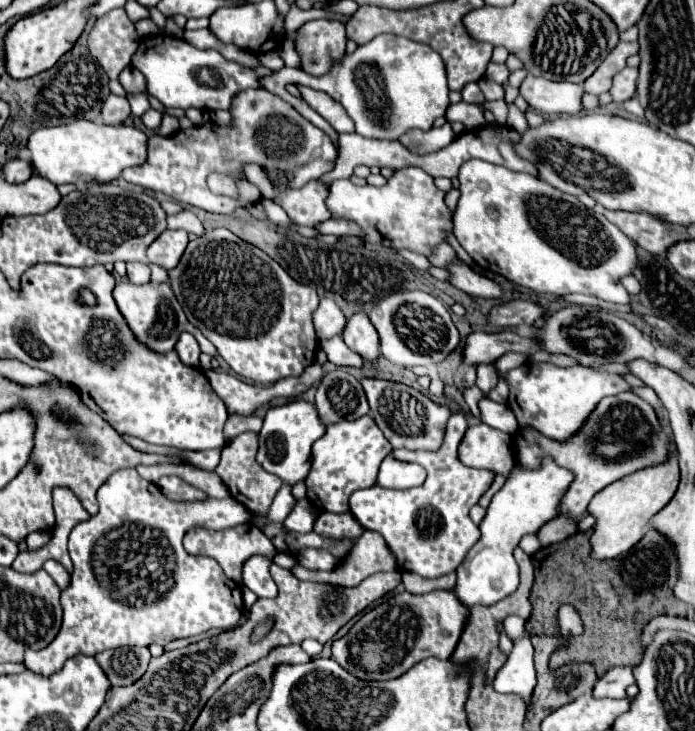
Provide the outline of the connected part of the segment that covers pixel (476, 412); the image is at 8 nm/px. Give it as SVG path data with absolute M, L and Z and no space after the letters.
M473 386L473 388L469 388L469 390L465 390L465 394L463 394L463 398L465 398L465 402L467 402L467 406L471 408L471 414L473 414L475 418L481 418L481 410L479 410L479 400L483 398L483 394L481 394L481 390L479 390L477 386Z

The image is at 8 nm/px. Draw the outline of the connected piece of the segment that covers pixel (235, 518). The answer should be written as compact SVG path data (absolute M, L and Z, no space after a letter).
M129 468L129 470L117 470L115 474L109 476L109 480L97 490L97 498L101 502L101 510L97 512L97 516L91 516L85 524L77 524L77 528L73 528L73 532L69 534L69 554L71 554L71 560L73 560L73 580L71 580L71 586L67 590L61 592L61 606L63 606L63 626L57 634L57 638L43 650L27 650L25 652L25 666L37 674L43 674L43 676L51 676L53 672L57 672L59 668L63 668L65 660L77 656L77 654L85 654L85 656L95 656L97 652L103 652L103 650L109 650L109 648L119 648L119 646L149 646L149 644L161 644L165 646L167 642L171 640L177 640L177 638L187 638L187 636L195 636L195 634L201 634L201 632L207 632L209 628L221 628L221 630L229 630L233 628L241 614L243 614L243 598L241 598L241 586L237 582L233 582L231 578L225 576L225 572L221 570L221 566L217 562L213 562L211 558L205 558L205 556L191 556L183 550L183 536L189 528L207 528L215 531L225 530L234 527L239 524L245 524L249 522L251 518L251 512L241 504L237 502L235 498L227 496L223 500L217 500L217 498L205 498L205 500L195 500L195 502L173 502L169 500L161 488L149 480L143 480L135 468Z

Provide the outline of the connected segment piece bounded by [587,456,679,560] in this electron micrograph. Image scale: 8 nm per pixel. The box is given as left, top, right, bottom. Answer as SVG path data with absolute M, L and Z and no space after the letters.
M673 456L669 464L663 464L657 468L645 468L597 492L597 496L591 500L587 508L587 512L595 516L595 526L589 540L591 558L609 560L609 558L617 558L623 552L629 552L641 540L651 516L657 514L673 498L677 484L679 484L679 466L677 466L677 458Z

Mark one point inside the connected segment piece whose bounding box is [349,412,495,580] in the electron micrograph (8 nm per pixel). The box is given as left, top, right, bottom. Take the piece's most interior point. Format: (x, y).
(428, 529)

